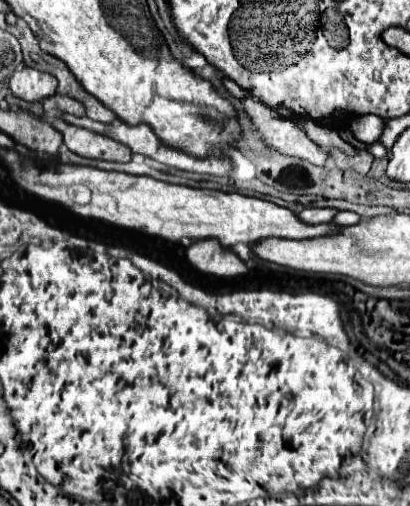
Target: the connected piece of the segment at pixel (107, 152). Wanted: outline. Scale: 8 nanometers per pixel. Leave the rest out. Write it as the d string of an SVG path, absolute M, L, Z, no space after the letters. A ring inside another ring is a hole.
M57 118L53 126L63 134L63 142L67 144L67 148L79 156L103 158L103 160L115 160L115 162L131 160L131 150L125 144L119 144L107 136L95 134L87 128L73 126L61 118Z

